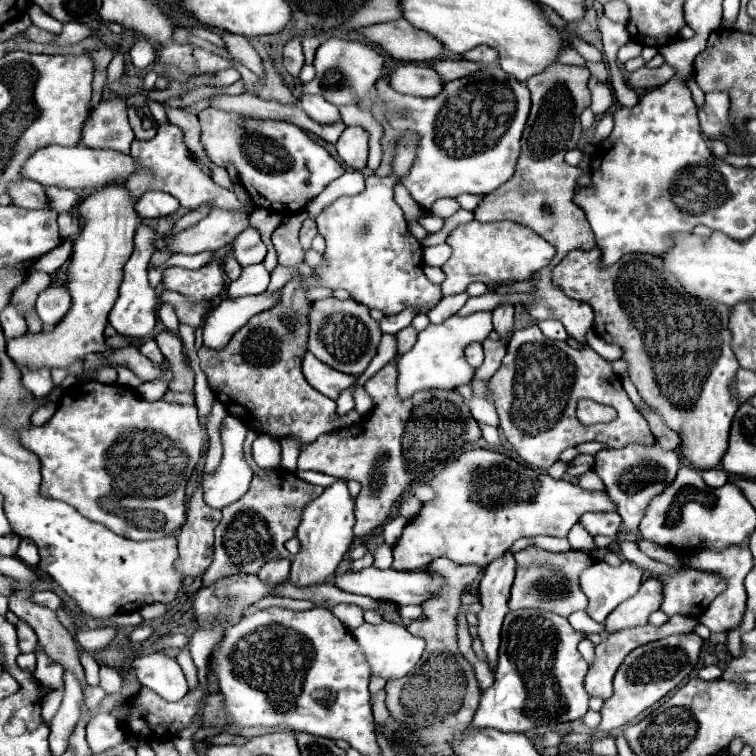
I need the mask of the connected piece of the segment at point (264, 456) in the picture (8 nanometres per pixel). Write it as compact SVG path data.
M259 434L259 438L252 444L252 456L257 466L263 469L279 468L281 464L281 446L279 440L273 436Z

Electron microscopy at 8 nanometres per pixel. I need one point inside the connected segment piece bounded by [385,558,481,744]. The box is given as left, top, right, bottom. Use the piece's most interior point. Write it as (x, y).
(439, 696)

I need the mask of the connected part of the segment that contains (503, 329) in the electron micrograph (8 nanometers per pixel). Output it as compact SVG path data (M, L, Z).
M499 306L493 310L493 326L503 342L509 342L513 334L513 306Z

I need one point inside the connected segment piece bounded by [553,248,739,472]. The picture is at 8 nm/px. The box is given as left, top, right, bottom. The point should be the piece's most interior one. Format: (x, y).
(638, 305)

